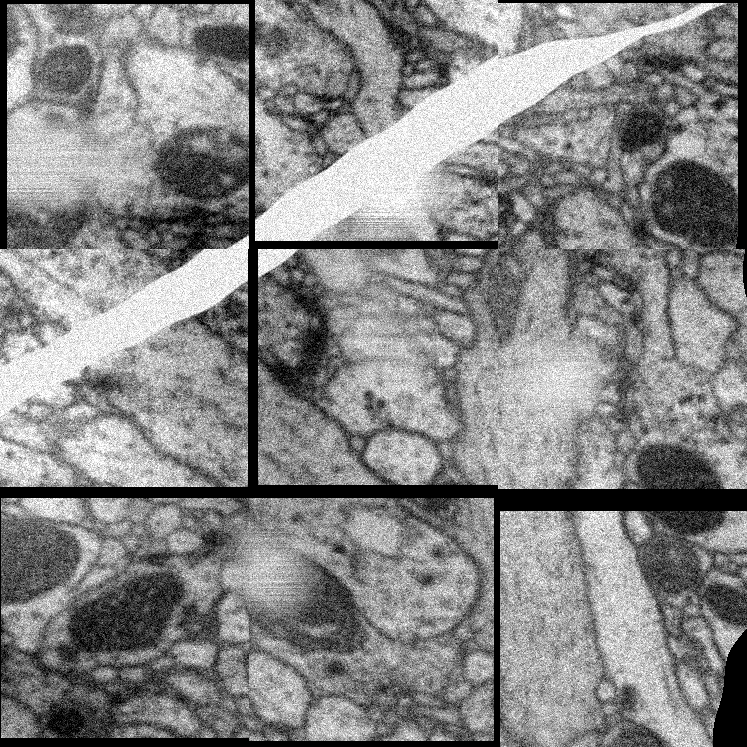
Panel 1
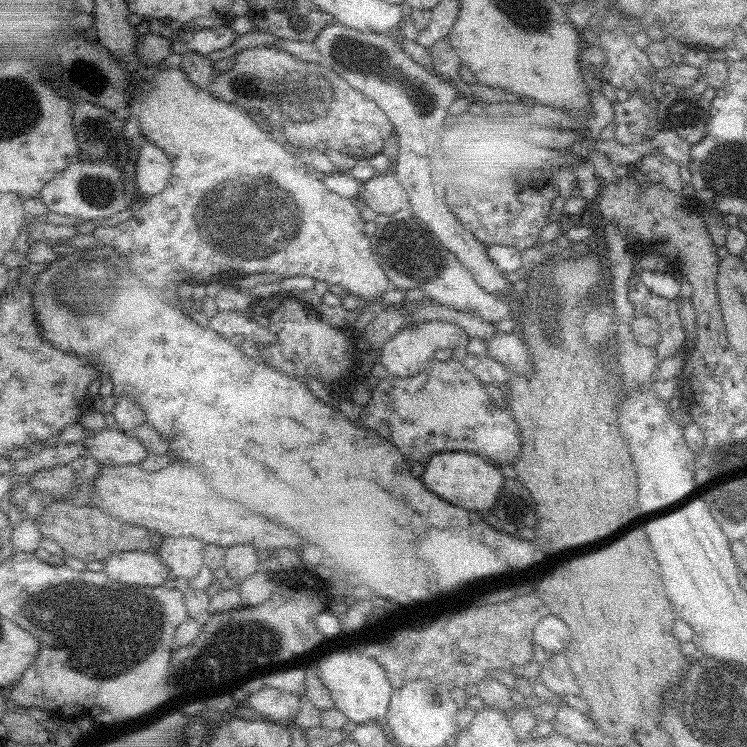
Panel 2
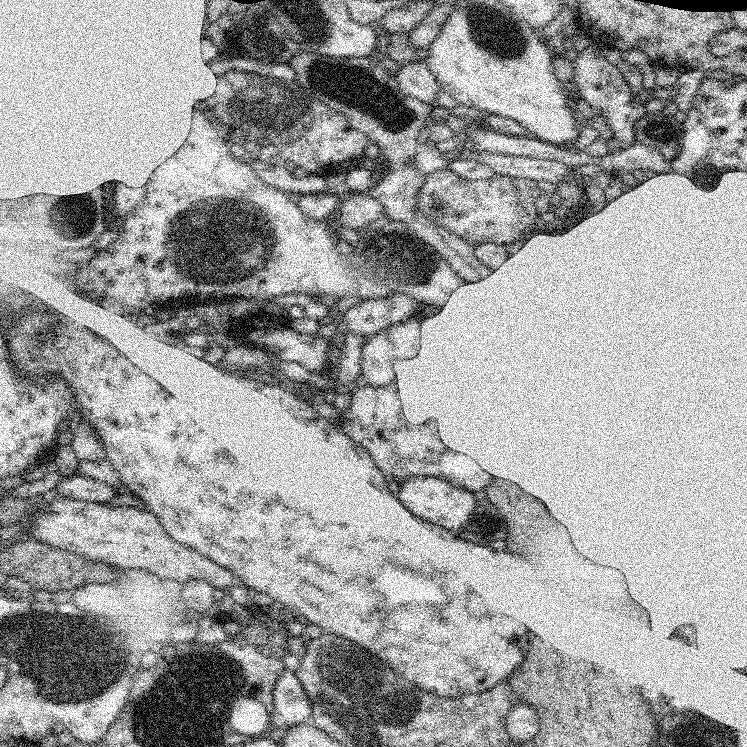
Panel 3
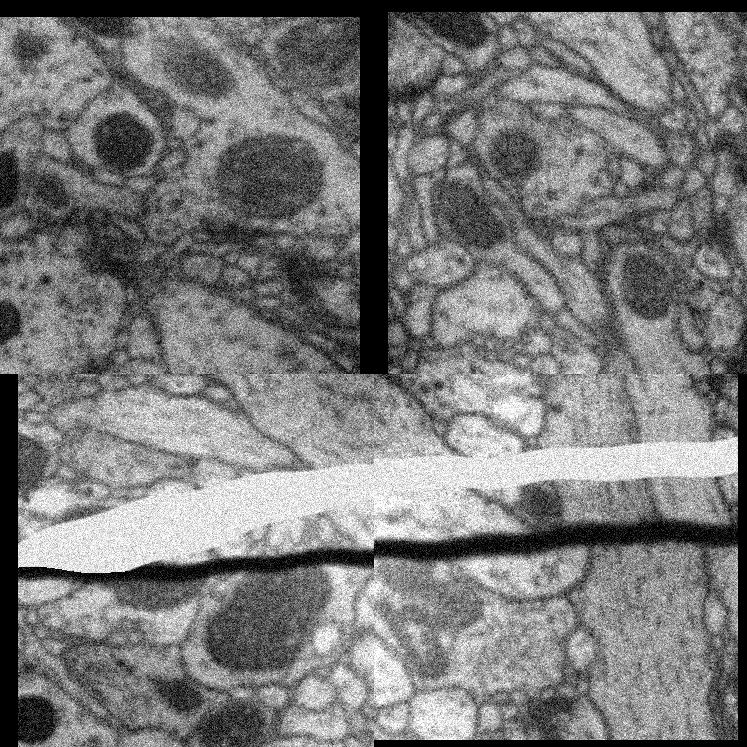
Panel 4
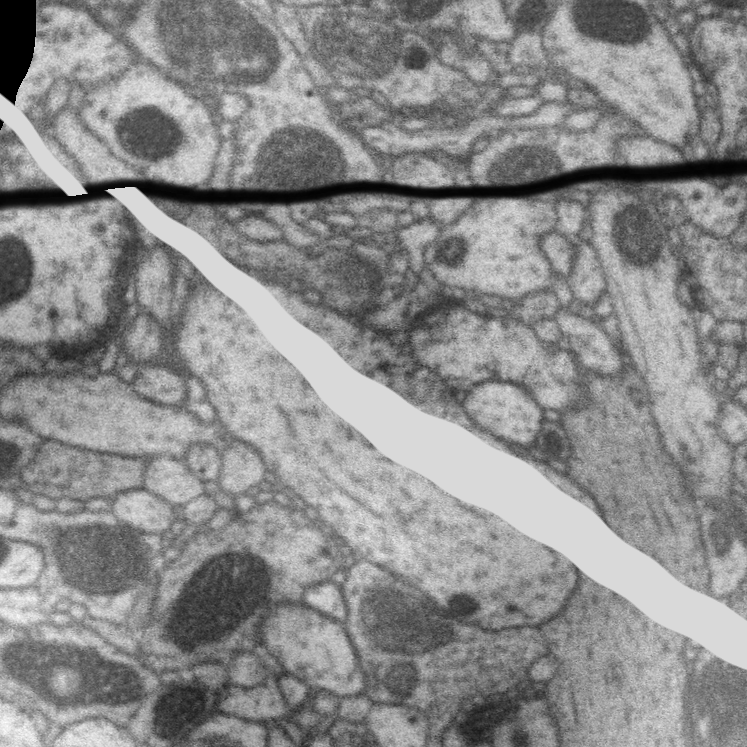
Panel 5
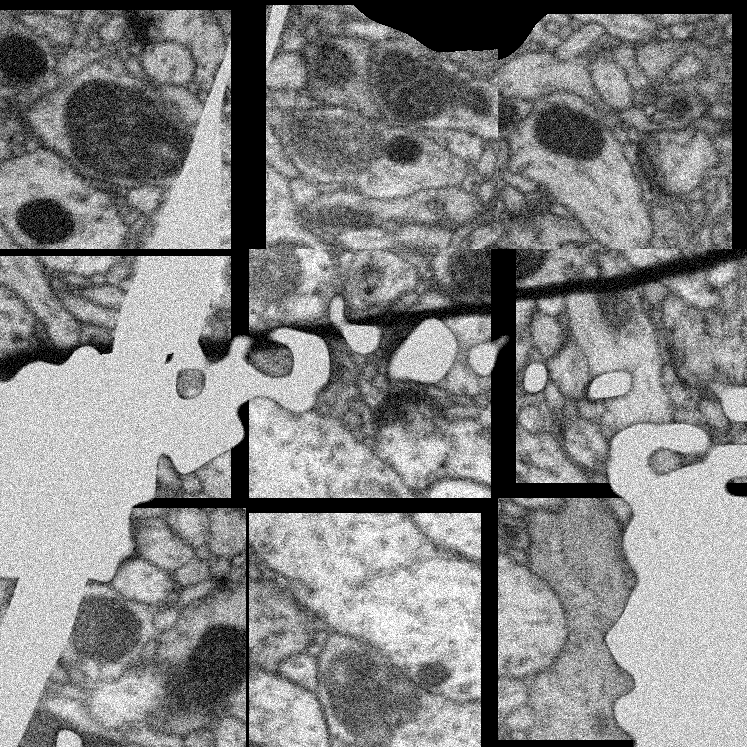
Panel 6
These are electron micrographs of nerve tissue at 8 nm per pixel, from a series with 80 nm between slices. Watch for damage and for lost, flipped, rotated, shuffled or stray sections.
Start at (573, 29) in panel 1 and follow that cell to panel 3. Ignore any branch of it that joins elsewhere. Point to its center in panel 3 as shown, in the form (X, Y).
(600, 84)

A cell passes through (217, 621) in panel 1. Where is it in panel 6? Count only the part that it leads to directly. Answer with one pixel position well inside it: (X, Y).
(302, 668)

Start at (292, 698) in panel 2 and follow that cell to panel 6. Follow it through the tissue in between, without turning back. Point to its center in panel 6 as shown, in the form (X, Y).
(231, 736)

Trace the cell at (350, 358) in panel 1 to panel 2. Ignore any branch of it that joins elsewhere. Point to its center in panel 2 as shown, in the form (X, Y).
(405, 355)

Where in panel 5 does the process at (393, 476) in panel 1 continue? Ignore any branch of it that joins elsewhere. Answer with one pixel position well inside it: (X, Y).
(509, 412)

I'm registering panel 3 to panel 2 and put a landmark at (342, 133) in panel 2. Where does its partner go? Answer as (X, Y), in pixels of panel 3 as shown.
(313, 152)

